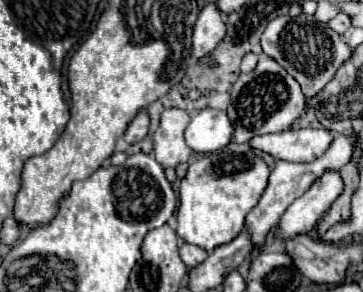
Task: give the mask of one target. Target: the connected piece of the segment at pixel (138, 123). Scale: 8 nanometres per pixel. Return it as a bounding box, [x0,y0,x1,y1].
[124,109,150,143]

